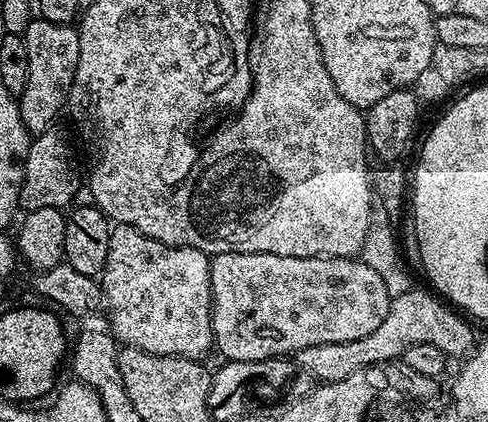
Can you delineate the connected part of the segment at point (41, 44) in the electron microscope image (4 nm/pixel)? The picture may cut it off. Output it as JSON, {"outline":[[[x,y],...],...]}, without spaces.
{"outline":[[[33,19],[21,36],[25,47],[29,47],[29,79],[25,79],[25,91],[17,97],[19,114],[28,134],[38,135],[52,128],[56,124],[55,116],[64,112],[77,71],[79,31],[75,25]]]}

